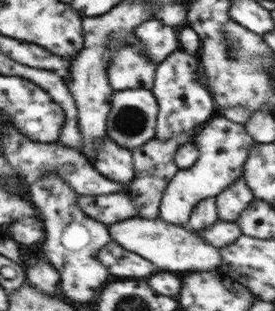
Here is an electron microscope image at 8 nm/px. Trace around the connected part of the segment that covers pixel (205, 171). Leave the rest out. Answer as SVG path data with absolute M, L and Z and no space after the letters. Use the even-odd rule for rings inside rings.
M214 115L207 123L198 128L198 133L192 138L192 143L198 149L198 160L188 169L180 169L168 183L162 202L160 203L159 219L166 224L184 227L187 225L192 210L201 200L215 198L243 177L243 169L248 154L255 140L247 133L243 124L232 122L220 115Z

